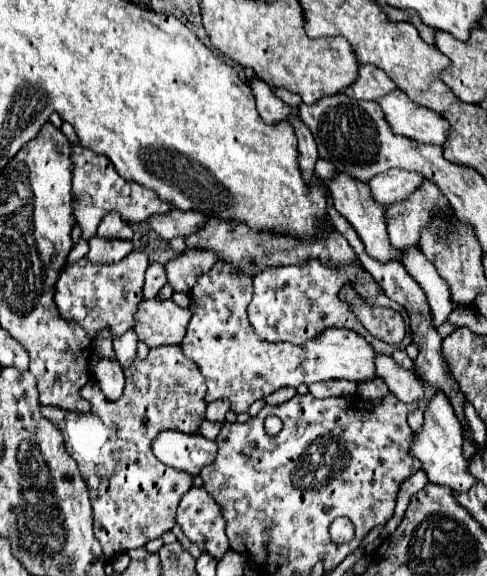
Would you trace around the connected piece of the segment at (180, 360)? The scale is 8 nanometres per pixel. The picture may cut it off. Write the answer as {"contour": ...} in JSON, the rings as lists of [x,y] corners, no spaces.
{"contour":[[[161,346],[161,348],[151,348],[149,356],[143,360],[135,358],[133,372],[125,370],[125,390],[119,400],[115,402],[107,400],[99,384],[91,380],[81,388],[81,396],[89,400],[91,412],[79,414],[53,406],[41,408],[45,418],[49,418],[61,430],[67,444],[67,452],[75,458],[79,472],[83,474],[83,480],[89,486],[93,518],[95,518],[95,536],[101,542],[107,560],[115,558],[125,550],[143,548],[149,540],[161,538],[165,532],[169,532],[175,526],[175,512],[181,496],[191,488],[191,476],[181,474],[181,470],[173,470],[171,466],[159,464],[157,458],[153,458],[151,442],[161,430],[169,428],[177,428],[185,433],[199,433],[205,416],[205,392],[207,392],[205,380],[197,364],[185,358],[181,346]]]}

